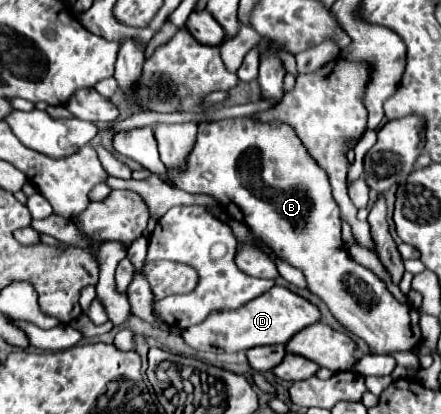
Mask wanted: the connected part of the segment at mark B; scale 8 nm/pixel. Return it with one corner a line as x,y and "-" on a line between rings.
250,117
200,123
194,151
190,151
190,159
186,159
186,171
168,171
168,179
174,189
212,195
222,209
236,207
232,215
246,223
278,257
302,269
308,289
330,307
332,315
350,333
362,337
372,353
388,355
392,351
412,351
422,341
418,313
414,307
398,303
370,269
358,265
348,255
340,237
340,209
332,197
328,175
316,165
288,125
256,123

